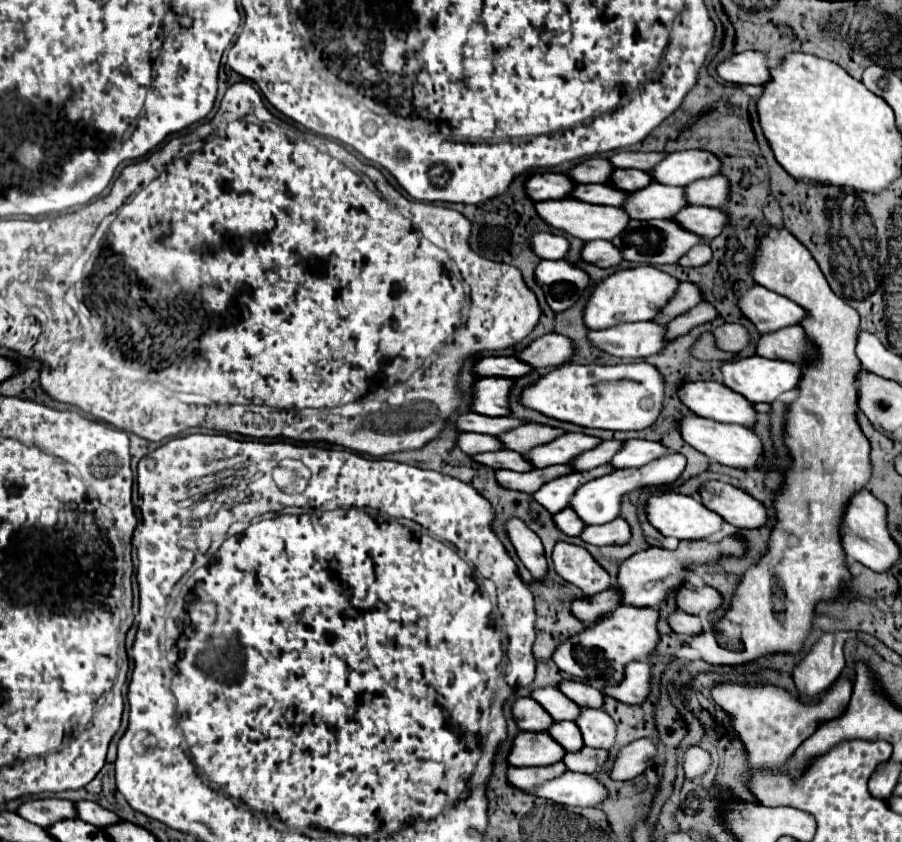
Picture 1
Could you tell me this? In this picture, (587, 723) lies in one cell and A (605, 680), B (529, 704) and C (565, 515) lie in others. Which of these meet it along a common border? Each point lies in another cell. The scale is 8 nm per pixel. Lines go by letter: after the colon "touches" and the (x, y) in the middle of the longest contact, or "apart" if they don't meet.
A: apart
B: apart
C: apart

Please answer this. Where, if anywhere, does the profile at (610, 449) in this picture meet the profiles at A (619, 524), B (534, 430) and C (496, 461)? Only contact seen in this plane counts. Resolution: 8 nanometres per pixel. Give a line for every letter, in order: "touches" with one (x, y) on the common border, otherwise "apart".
A: apart
B: apart
C: apart

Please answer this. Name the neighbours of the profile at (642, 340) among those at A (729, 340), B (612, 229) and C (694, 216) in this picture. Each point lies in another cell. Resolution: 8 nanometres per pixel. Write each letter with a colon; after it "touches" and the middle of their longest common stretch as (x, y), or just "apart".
A: apart
B: apart
C: apart

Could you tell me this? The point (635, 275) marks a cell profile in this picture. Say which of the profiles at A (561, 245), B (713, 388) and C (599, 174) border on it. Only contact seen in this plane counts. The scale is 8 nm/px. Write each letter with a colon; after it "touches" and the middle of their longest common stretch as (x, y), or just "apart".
A: apart
B: apart
C: apart

